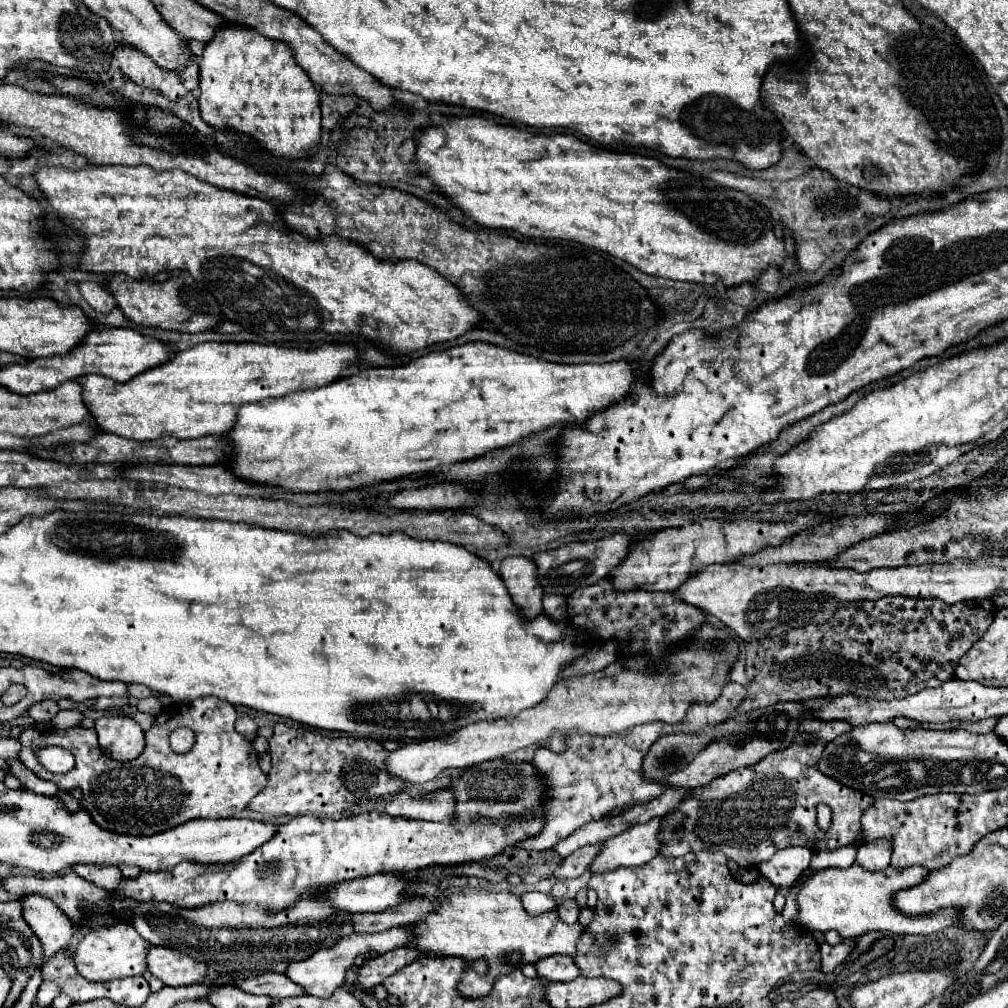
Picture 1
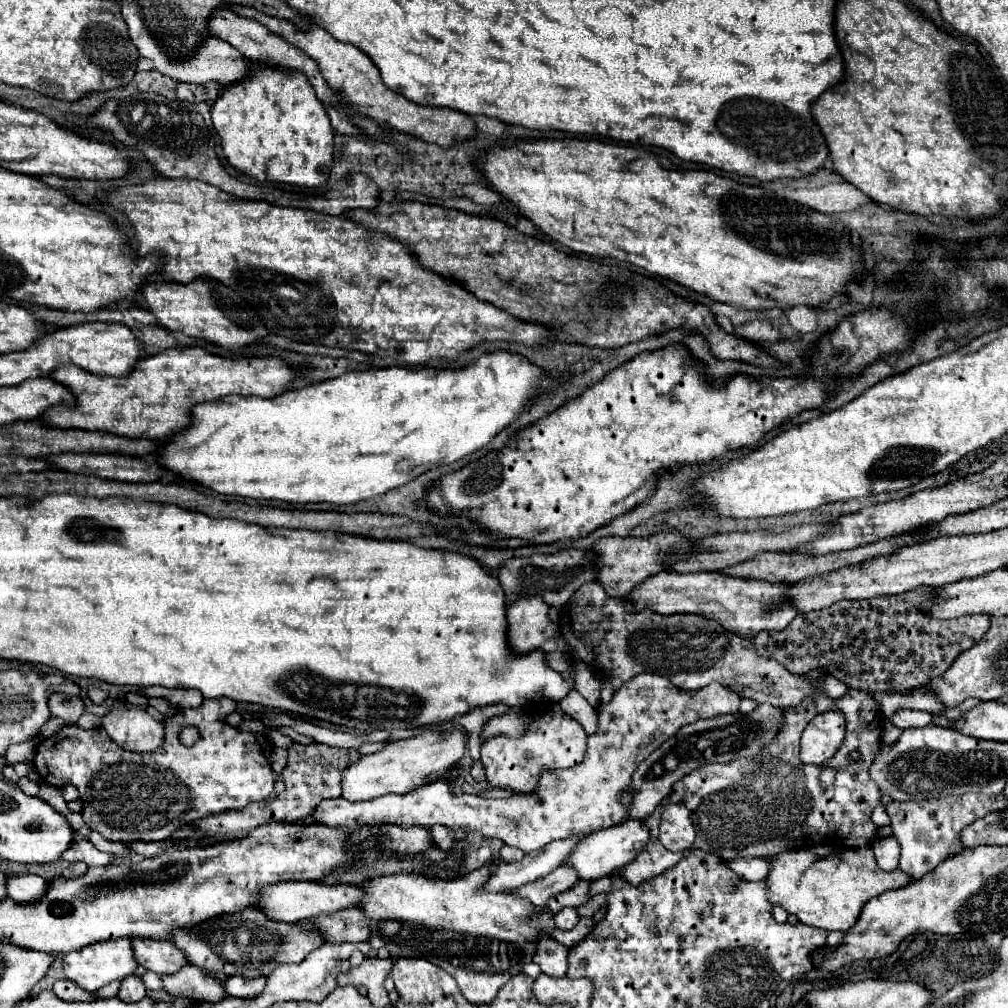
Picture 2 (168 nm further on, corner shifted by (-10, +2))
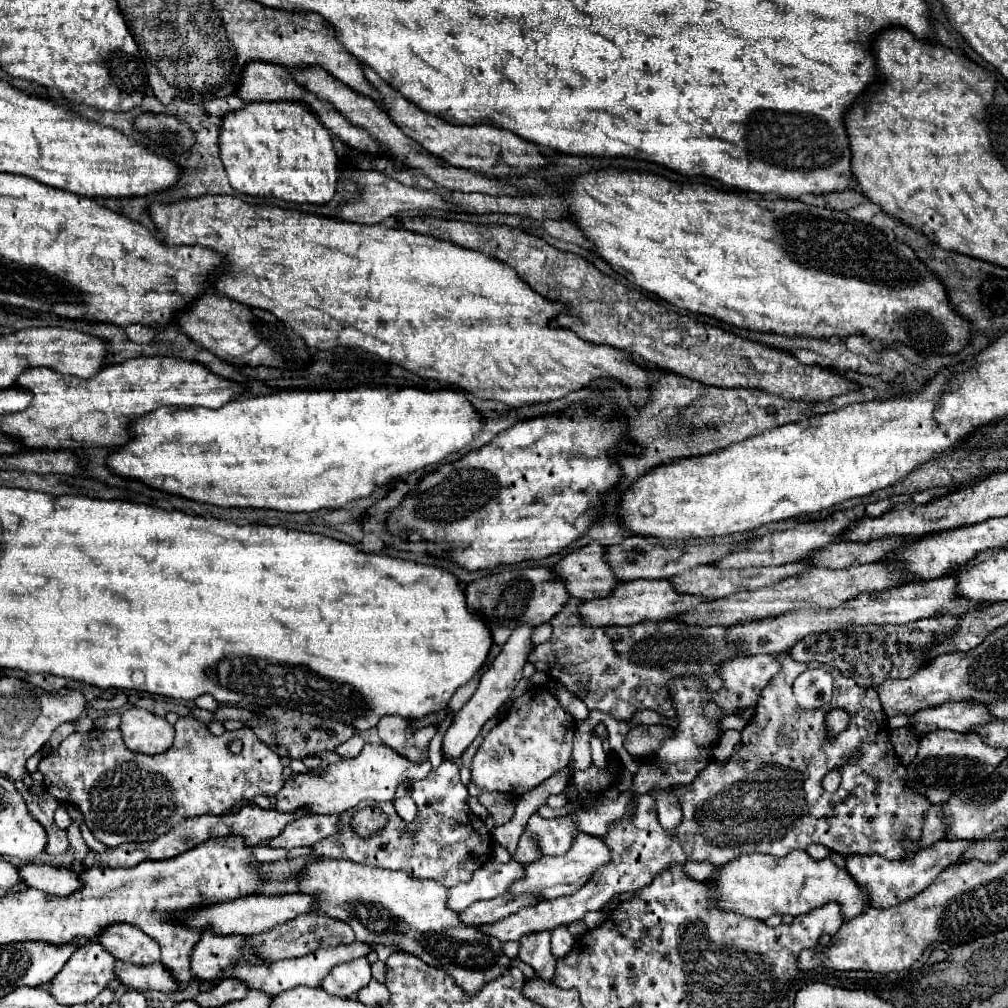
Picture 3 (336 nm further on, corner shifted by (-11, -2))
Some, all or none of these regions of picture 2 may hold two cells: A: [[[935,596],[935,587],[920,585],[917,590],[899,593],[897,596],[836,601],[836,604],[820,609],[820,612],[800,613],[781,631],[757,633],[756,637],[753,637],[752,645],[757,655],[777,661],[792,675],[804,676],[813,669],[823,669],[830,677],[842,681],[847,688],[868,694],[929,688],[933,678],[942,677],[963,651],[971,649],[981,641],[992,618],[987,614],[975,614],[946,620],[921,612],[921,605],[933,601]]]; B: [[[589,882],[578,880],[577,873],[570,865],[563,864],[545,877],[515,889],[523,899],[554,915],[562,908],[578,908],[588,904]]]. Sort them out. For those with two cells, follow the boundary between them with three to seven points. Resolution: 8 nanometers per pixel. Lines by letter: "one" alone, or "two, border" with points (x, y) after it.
A: one
B: two, border (578, 880), (571, 888), (555, 894), (546, 903), (545, 909)

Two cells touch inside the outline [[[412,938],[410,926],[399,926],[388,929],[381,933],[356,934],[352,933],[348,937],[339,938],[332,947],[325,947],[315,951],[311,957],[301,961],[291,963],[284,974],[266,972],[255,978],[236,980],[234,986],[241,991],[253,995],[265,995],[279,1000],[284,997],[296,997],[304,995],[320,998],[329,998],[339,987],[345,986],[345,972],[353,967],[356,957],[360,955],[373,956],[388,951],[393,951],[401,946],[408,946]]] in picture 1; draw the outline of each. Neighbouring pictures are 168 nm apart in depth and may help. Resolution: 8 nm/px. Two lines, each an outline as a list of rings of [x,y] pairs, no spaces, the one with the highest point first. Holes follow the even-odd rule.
[[[399,926],[388,929],[381,933],[356,934],[352,933],[348,937],[339,938],[332,947],[325,947],[315,951],[311,957],[301,961],[291,963],[284,972],[291,982],[302,987],[304,995],[320,998],[329,998],[339,987],[345,986],[345,972],[353,967],[356,957],[360,955],[373,956],[388,951],[393,951],[401,946],[408,946],[412,938],[410,926]]]
[[[266,972],[255,978],[236,980],[234,986],[253,995],[265,995],[279,1000],[284,997],[296,997],[304,994],[301,986],[291,982],[284,974]]]

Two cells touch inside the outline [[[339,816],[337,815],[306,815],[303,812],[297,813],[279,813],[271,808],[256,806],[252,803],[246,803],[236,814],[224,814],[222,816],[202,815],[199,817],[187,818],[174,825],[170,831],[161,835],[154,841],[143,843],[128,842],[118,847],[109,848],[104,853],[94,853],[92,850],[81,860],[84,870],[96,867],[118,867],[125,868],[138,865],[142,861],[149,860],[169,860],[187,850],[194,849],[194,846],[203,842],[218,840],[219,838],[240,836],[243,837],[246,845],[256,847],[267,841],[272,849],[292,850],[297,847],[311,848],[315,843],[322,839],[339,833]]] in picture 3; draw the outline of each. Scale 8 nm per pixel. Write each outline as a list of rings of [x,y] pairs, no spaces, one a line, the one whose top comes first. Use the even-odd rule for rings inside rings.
[[[246,803],[236,814],[224,814],[222,816],[202,815],[199,817],[187,818],[185,821],[180,821],[174,825],[170,831],[161,835],[154,841],[143,843],[128,842],[118,847],[109,848],[104,853],[94,853],[92,850],[81,860],[81,865],[84,870],[96,867],[118,867],[125,868],[138,865],[142,861],[149,860],[169,860],[171,857],[176,857],[187,850],[194,849],[194,846],[200,845],[203,842],[218,840],[219,838],[240,836],[243,837],[246,845],[256,847],[262,845],[265,841],[269,841],[272,837],[276,837],[286,828],[286,824],[294,819],[305,817],[303,812],[297,813],[279,813],[271,808],[256,806],[252,803]]]
[[[306,815],[290,821],[280,835],[272,837],[267,843],[272,849],[311,848],[329,835],[339,833],[338,822],[339,816],[337,815]]]

